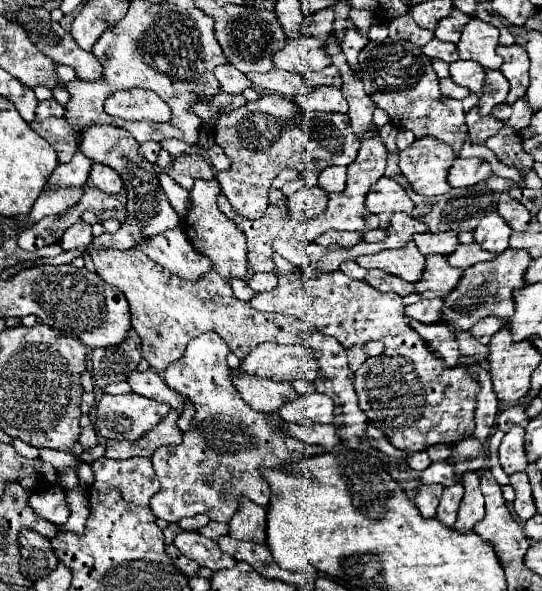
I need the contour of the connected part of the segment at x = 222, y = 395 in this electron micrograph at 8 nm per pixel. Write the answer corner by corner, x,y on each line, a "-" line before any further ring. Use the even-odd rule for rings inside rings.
204,332
196,336
188,346
184,356
178,362
172,362
164,370
164,380
166,384
182,392
192,404
194,404
194,418
192,418
192,428
184,432
184,440
178,446
162,446
152,454
152,466
154,472
162,484
160,492
150,500
152,512
156,518
166,520
166,522
178,522
186,516
196,516
196,514
206,514
212,522
224,522
228,524
230,518
238,512
240,508
240,498
248,498
250,502
256,502
258,506
266,508
270,502
270,488
268,482
260,476
260,468
278,468
282,462
298,462
310,450
304,442
298,442
296,438
290,438
288,434
276,430
274,432
274,414
264,414
252,410
236,392
236,388
230,382
230,368
226,364
226,354
228,346
218,334
214,332

